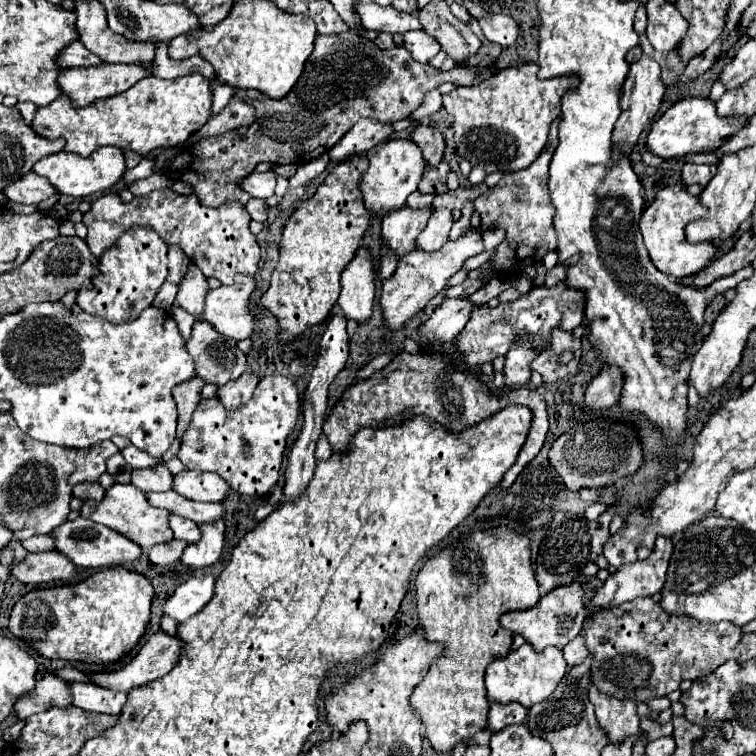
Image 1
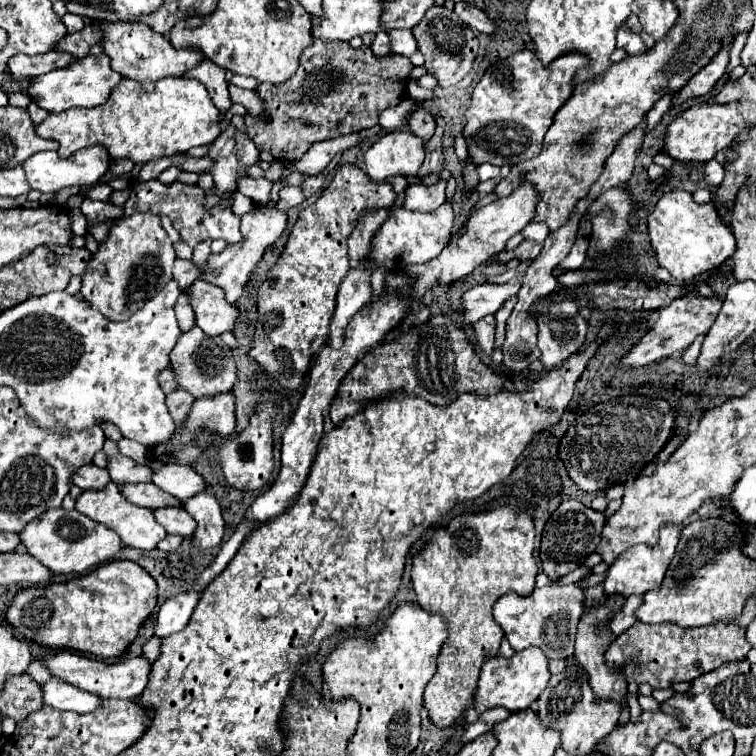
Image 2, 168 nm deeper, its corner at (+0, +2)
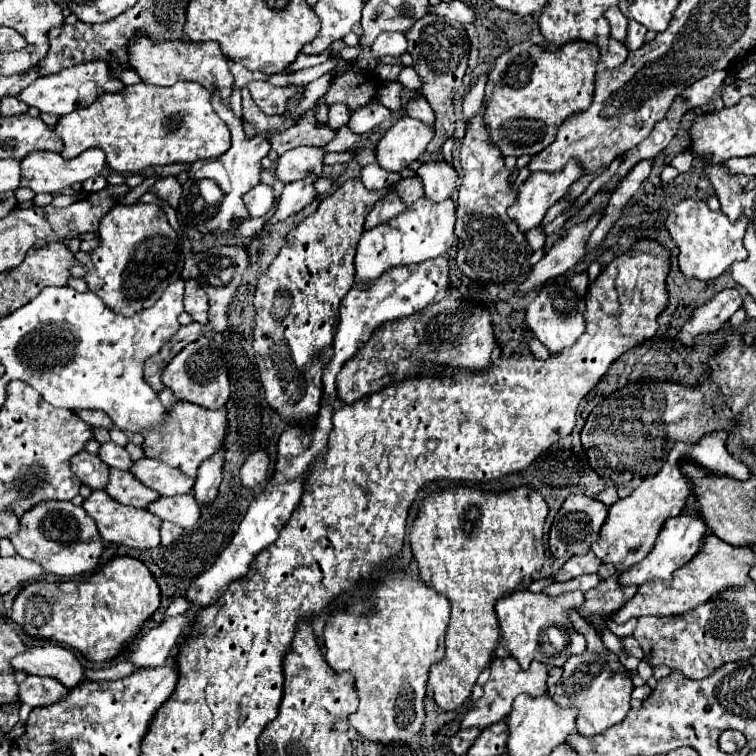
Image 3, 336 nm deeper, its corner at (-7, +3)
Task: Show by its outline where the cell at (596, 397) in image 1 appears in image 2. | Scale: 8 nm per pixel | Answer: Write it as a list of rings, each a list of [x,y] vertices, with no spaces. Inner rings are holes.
[[[686,294],[678,300],[674,300],[670,306],[660,310],[660,318],[654,324],[654,328],[618,362],[620,368],[634,368],[634,366],[648,366],[656,360],[674,356],[684,352],[696,336],[706,334],[710,326],[714,324],[714,318],[718,316],[718,310],[722,308],[722,296],[712,294],[712,296],[698,296],[698,294]]]

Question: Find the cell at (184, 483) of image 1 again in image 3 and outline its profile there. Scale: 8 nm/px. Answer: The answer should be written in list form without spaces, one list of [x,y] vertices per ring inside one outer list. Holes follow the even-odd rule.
[[[141,459],[135,461],[137,469],[133,469],[133,475],[147,485],[149,489],[159,491],[161,495],[183,495],[183,493],[191,493],[195,479],[181,473],[175,467],[165,465],[163,461],[157,459]]]

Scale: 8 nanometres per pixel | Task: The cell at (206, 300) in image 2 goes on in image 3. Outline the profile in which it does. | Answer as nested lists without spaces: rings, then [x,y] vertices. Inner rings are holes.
[[[197,281],[185,283],[185,311],[201,325],[209,321],[209,297]]]

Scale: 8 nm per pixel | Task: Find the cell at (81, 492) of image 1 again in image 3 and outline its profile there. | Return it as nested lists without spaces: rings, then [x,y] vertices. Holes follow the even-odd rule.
[[[81,451],[73,457],[71,469],[81,479],[81,483],[89,485],[91,489],[105,489],[109,483],[109,465],[87,451]]]

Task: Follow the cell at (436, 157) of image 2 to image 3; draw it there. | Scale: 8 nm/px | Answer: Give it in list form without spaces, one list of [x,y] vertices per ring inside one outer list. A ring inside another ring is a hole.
[[[429,13],[421,21],[415,21],[413,29],[405,33],[409,39],[409,55],[413,57],[413,69],[421,75],[423,79],[423,95],[429,101],[429,105],[435,111],[435,137],[429,143],[427,151],[433,155],[437,153],[443,143],[453,137],[455,131],[455,113],[453,113],[453,95],[461,87],[467,61],[469,61],[469,49],[471,41],[467,37],[465,27],[459,21],[449,21],[441,15]]]

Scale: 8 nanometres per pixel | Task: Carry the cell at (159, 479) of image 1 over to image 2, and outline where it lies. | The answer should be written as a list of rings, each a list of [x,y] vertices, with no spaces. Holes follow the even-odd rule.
[[[122,454],[116,456],[108,456],[108,472],[110,478],[116,484],[138,484],[138,482],[150,482],[152,470],[144,464],[138,464]]]

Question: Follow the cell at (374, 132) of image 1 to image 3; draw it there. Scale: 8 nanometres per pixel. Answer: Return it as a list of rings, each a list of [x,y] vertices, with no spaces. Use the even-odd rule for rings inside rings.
[[[297,147],[289,153],[283,153],[277,161],[277,177],[281,181],[299,181],[303,177],[309,177],[311,173],[321,177],[323,173],[323,159],[327,151],[323,147]]]

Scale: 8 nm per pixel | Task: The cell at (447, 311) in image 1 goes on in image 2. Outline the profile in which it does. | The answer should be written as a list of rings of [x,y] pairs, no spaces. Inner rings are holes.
[[[508,280],[506,284],[482,284],[470,288],[462,298],[462,304],[466,304],[464,324],[474,324],[488,314],[496,314],[508,298],[518,294],[520,286],[520,280]]]

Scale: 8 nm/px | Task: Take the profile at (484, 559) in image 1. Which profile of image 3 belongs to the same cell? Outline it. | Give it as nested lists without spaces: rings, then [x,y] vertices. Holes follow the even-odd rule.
[[[457,487],[437,491],[423,501],[421,513],[415,519],[409,535],[413,557],[419,565],[419,575],[425,585],[445,595],[451,603],[451,621],[445,637],[445,657],[429,671],[429,685],[433,687],[435,703],[443,711],[455,711],[471,695],[471,689],[475,687],[479,675],[489,667],[493,659],[501,635],[495,603],[505,597],[507,591],[527,589],[535,581],[535,573],[539,573],[539,569],[543,567],[545,549],[541,537],[547,513],[549,507],[545,499],[529,487],[517,487],[505,493],[485,493],[473,487]]]

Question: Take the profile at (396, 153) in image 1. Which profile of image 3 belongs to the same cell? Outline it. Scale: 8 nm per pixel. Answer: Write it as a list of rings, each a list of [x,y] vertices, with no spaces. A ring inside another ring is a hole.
[[[411,117],[399,119],[383,139],[377,143],[377,163],[385,171],[401,171],[417,161],[429,141],[433,139],[433,129]]]

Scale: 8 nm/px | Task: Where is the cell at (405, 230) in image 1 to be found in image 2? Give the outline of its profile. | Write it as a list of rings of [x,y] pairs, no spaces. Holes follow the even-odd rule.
[[[438,180],[432,186],[416,182],[406,188],[404,208],[418,212],[432,212],[440,204],[444,204],[444,200],[446,200],[446,180]]]

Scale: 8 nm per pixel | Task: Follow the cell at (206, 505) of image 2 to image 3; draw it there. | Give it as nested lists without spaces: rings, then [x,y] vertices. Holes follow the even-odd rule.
[[[223,449],[217,451],[209,461],[203,461],[195,479],[193,495],[199,505],[211,505],[219,495],[221,483],[221,467],[223,467]]]

